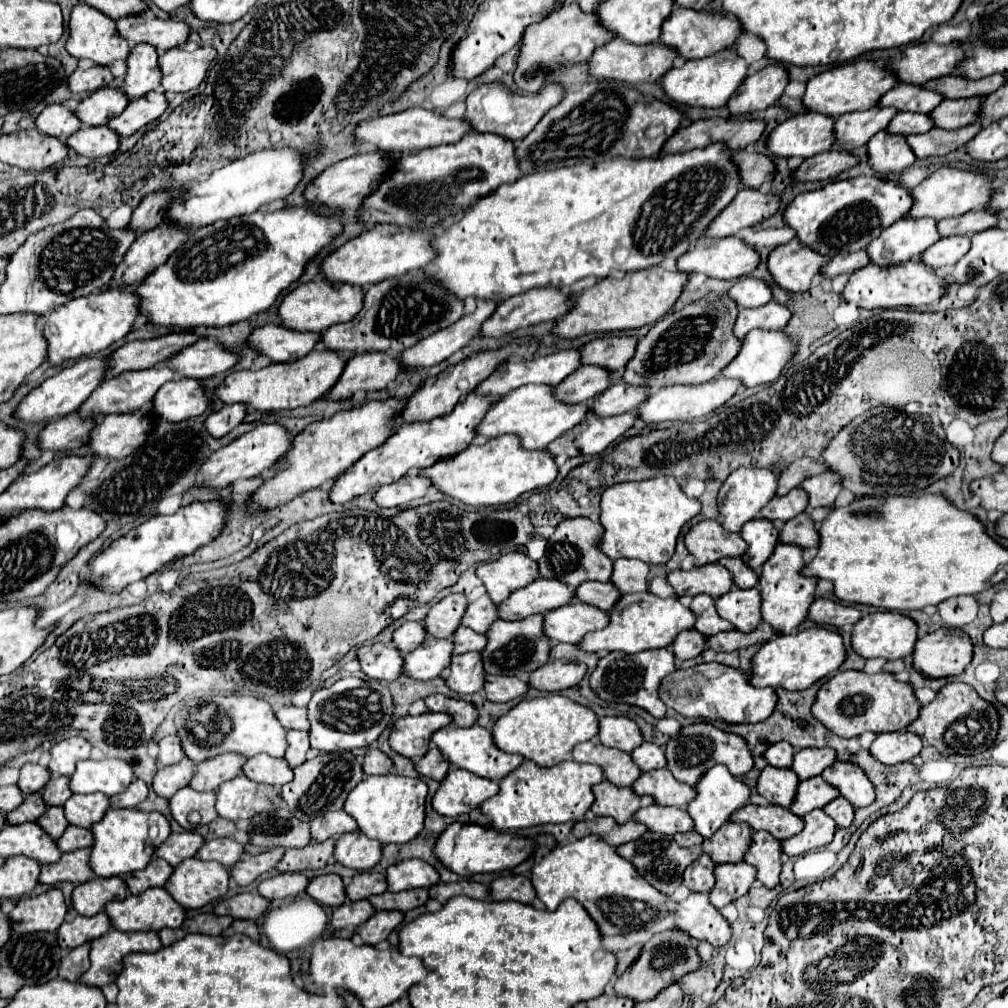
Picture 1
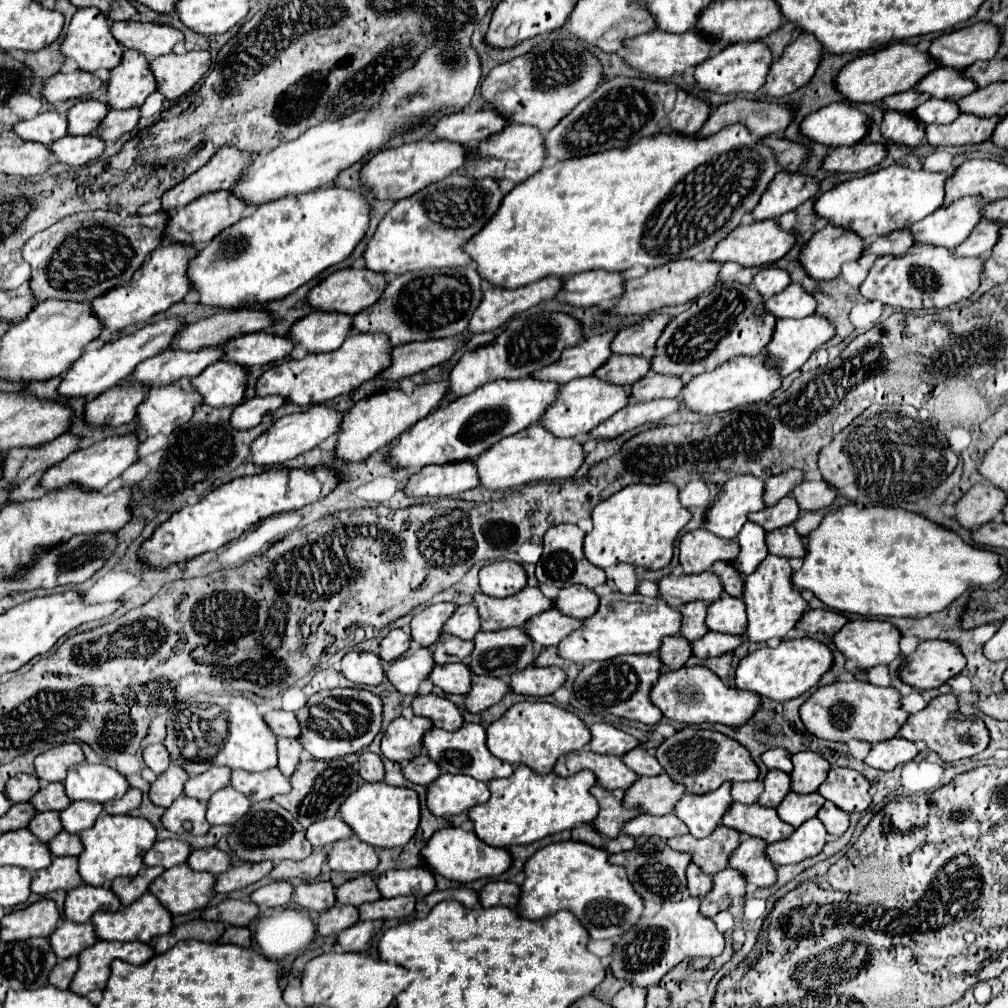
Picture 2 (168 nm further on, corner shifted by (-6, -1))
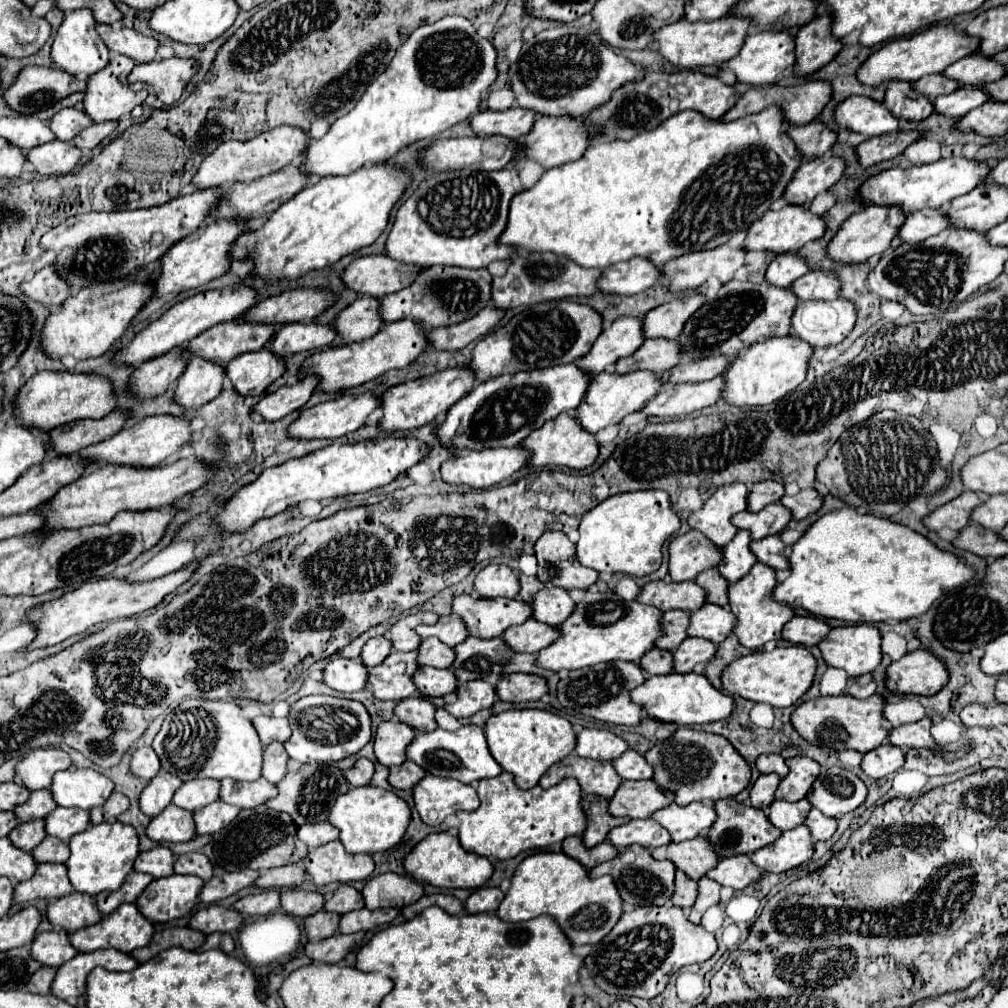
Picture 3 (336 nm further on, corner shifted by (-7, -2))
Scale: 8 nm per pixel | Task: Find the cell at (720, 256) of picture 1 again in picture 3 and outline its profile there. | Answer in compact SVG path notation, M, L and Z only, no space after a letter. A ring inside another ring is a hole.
M786 205L780 211L766 211L762 219L752 223L748 229L748 237L744 241L746 251L760 251L768 249L774 253L786 253L786 251L798 251L802 249L808 241L820 239L826 233L826 223L820 215L814 215L810 209L800 207L800 205Z

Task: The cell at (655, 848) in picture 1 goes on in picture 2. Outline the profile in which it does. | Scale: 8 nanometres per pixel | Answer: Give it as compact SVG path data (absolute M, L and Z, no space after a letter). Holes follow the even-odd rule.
M641 836L635 842L633 850L611 854L609 856L611 864L619 864L627 868L629 880L635 886L635 890L643 896L643 900L653 900L653 902L677 902L683 898L687 890L687 880L685 880L685 870L691 862L691 856L685 852L677 852L667 846L667 840L657 838L657 836Z

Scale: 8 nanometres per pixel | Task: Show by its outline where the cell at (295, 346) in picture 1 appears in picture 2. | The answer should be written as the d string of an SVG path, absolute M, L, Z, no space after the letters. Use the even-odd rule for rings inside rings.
M315 310L293 322L287 336L293 340L295 346L303 344L305 350L311 354L329 352L337 350L343 344L343 340L351 332L351 320L353 318L347 314Z

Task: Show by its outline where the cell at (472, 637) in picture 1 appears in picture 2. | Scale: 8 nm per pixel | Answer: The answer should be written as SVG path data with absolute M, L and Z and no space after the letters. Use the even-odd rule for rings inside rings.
M443 634L435 644L435 662L449 664L449 662L465 662L469 660L469 652L473 652L471 640L457 640L457 636Z

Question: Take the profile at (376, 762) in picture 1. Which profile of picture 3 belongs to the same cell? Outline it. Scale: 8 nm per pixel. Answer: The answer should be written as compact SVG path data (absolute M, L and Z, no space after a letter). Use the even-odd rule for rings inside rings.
M358 759L352 769L346 769L346 781L350 787L368 785L374 775L374 765L368 759Z

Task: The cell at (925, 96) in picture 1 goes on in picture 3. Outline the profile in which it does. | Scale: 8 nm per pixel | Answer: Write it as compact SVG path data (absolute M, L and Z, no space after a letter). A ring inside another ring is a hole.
M972 53L964 57L962 61L956 61L954 65L946 67L944 75L960 83L966 83L966 85L986 85L986 83L998 81L1000 77L1004 77L1006 69L1002 69L1002 65L994 61L994 57Z

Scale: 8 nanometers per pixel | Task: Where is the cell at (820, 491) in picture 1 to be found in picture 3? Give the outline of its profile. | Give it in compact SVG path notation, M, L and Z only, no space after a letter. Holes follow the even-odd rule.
M804 489L804 491L800 491L800 493L794 495L794 497L784 495L784 497L780 499L780 503L782 503L786 509L790 509L792 517L794 517L796 521L800 521L800 519L808 517L810 513L816 513L816 511L822 507L822 497L818 495L816 489Z

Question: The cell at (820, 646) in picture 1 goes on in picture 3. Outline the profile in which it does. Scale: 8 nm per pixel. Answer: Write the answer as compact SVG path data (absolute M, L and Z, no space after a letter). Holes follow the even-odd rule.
M802 645L776 647L770 653L752 653L732 661L722 671L722 687L728 693L734 693L748 701L764 701L772 707L790 707L794 705L812 685L816 673L816 659Z

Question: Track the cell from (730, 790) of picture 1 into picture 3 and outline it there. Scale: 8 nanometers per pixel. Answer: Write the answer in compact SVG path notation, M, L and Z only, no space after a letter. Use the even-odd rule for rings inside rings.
M670 803L652 813L652 819L668 829L674 843L680 843L708 831L716 819L716 813L710 805L704 803L690 803L686 807Z

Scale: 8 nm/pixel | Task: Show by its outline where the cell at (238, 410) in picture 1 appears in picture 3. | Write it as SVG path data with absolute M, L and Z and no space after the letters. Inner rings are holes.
M306 375L304 379L296 381L294 385L284 385L274 393L268 393L256 407L254 413L258 413L264 421L278 421L286 417L288 413L300 409L306 405L306 401L316 391L320 379L316 375Z

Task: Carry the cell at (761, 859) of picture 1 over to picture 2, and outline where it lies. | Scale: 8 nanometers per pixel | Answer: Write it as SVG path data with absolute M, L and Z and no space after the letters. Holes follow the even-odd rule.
M747 838L731 854L729 866L743 872L747 882L753 886L763 886L763 888L773 886L777 882L777 868L769 864L765 848L767 848L765 840Z

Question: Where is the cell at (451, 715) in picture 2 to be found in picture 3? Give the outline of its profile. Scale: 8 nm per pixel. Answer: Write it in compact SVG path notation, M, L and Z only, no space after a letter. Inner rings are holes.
M424 697L402 699L394 707L394 715L416 731L434 731L438 727L436 719L434 719L434 711L436 711L436 707Z

